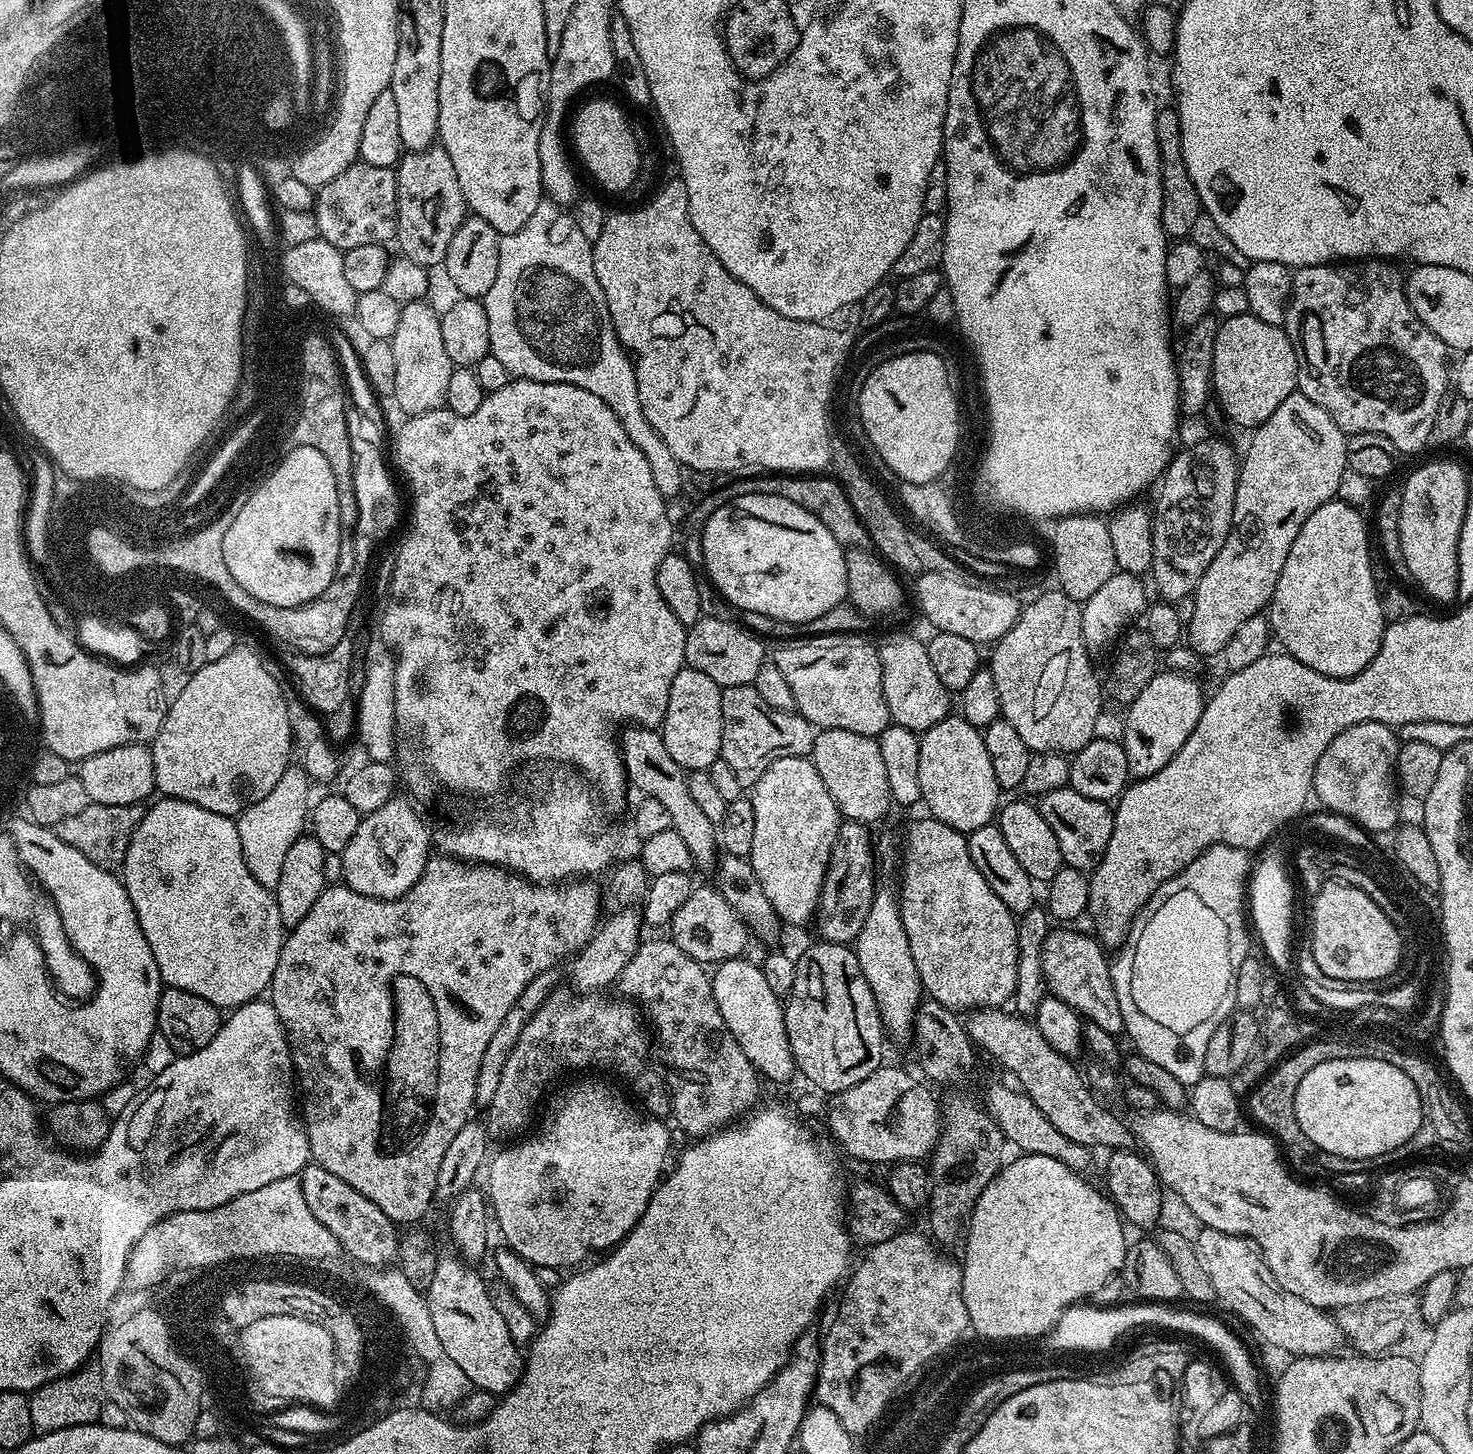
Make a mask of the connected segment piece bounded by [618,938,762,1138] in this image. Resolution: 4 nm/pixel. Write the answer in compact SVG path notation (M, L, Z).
M670 938L647 940L639 945L629 964L622 970L618 987L628 996L640 996L641 1002L652 1015L652 1024L660 1035L660 1048L668 1059L669 1070L672 1071L666 1076L666 1084L670 1089L671 1119L676 1119L677 1126L686 1135L692 1136L688 1138L710 1136L739 1121L757 1107L756 1099L760 1096L762 1077L750 1062L750 1058L742 1054L742 1046L738 1046L726 1022L722 1022L722 1014L712 993L712 982L705 965L690 958L690 954L678 950L678 946Z

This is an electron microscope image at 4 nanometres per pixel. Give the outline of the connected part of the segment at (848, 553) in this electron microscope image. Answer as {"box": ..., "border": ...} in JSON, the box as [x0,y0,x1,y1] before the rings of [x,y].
{"box":[690,474,882,571],"border":[[[752,474],[749,476],[752,476],[749,480],[733,479],[736,480],[733,484],[724,484],[717,492],[708,492],[703,497],[699,506],[690,512],[690,518],[692,518],[692,524],[696,530],[703,529],[704,523],[707,522],[708,516],[715,508],[726,506],[735,496],[774,494],[794,502],[794,506],[802,506],[802,510],[810,510],[832,531],[834,538],[843,547],[847,571],[852,568],[852,552],[860,552],[860,556],[868,556],[868,560],[872,560],[872,564],[882,563],[881,557],[873,551],[872,539],[869,538],[867,530],[856,517],[850,498],[844,492],[844,486],[839,480],[835,478],[827,480],[824,474]]]}

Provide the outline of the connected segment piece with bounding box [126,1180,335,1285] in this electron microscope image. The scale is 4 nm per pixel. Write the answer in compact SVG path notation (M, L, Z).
M279 1180L278 1182L270 1182L270 1186L262 1186L259 1190L242 1194L220 1208L214 1208L206 1212L177 1212L177 1217L174 1220L166 1216L154 1226L150 1226L150 1230L146 1230L146 1234L142 1234L142 1238L138 1238L138 1242L129 1252L126 1280L134 1282L135 1285L151 1284L152 1280L156 1280L157 1277L160 1277L161 1272L164 1272L165 1265L172 1263L172 1261L187 1261L191 1264L197 1264L197 1262L204 1263L205 1261L220 1260L221 1257L232 1256L232 1253L291 1252L305 1253L308 1256L328 1255L328 1252L335 1251L335 1241L332 1240L331 1236L328 1236L328 1232L325 1232L321 1223L317 1223L316 1220L312 1219L312 1216L308 1215L309 1209L310 1206L306 1206L305 1202L300 1201L300 1192L297 1192L296 1184Z

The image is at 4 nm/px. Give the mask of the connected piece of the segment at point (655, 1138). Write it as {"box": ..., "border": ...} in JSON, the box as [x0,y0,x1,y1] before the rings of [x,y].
{"box":[486,1080,668,1269],"border":[[[588,1080],[581,1086],[580,1096],[572,1092],[565,1098],[552,1125],[541,1136],[524,1140],[513,1148],[504,1148],[496,1157],[491,1157],[492,1165],[491,1160],[487,1165],[486,1196],[495,1223],[496,1220],[500,1223],[503,1243],[507,1247],[513,1248],[537,1269],[571,1269],[587,1261],[591,1252],[603,1253],[628,1235],[629,1230],[639,1222],[652,1193],[665,1175],[664,1159],[668,1156],[665,1121],[648,1114],[640,1116],[641,1109],[637,1108],[610,1085],[600,1080]]]}

